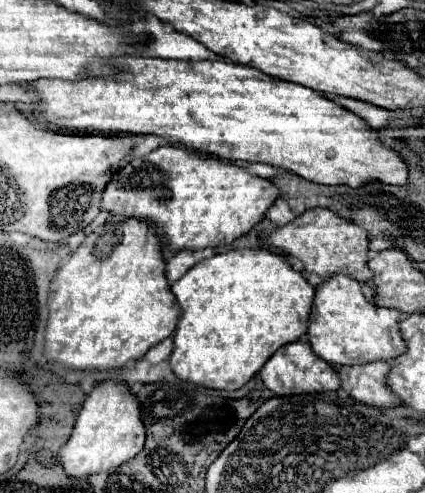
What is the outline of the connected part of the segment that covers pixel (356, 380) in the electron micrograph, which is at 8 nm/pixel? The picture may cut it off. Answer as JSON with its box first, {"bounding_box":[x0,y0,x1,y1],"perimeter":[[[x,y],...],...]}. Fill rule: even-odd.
{"bounding_box":[337,361,399,407],"perimeter":[[[373,361],[363,365],[341,365],[337,375],[341,377],[341,389],[355,401],[371,407],[395,407],[399,401],[385,385],[389,365],[385,361]]]}

